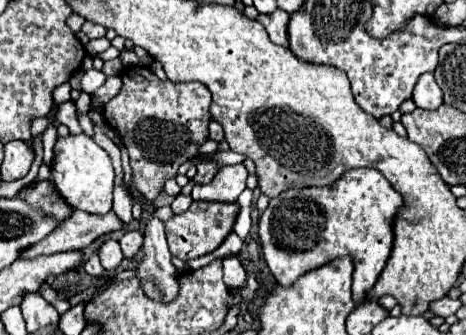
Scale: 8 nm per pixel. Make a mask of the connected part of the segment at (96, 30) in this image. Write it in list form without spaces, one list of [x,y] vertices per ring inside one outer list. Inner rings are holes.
[[[84,22],[82,32],[84,32],[88,38],[102,38],[102,36],[106,34],[106,28],[100,26],[100,24],[94,24],[94,22]]]

